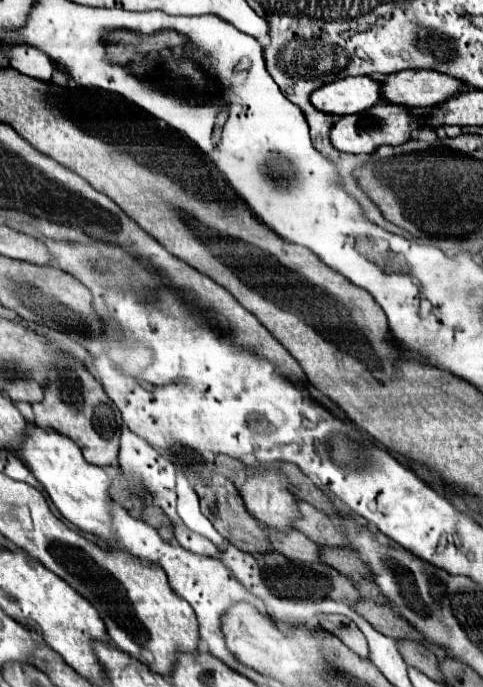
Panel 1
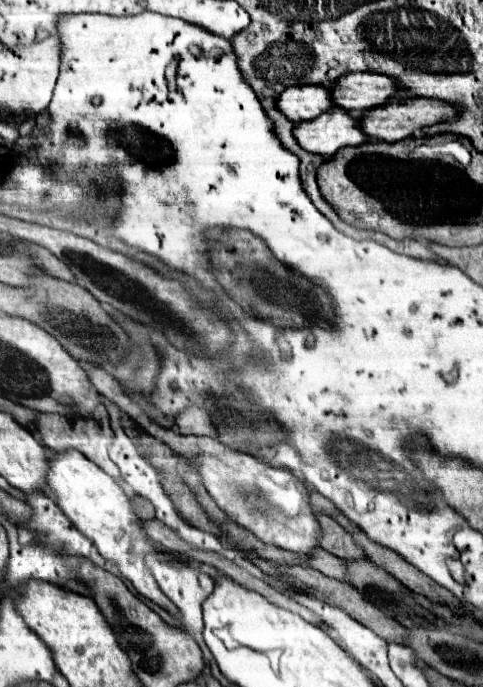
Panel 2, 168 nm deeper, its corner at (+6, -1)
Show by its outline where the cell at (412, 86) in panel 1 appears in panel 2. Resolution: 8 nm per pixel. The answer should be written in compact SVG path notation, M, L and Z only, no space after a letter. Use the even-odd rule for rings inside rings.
M350 72L338 78L332 88L332 102L346 110L348 114L366 114L372 106L380 106L388 102L388 98L398 92L392 78L384 78L384 74L368 74L368 72Z

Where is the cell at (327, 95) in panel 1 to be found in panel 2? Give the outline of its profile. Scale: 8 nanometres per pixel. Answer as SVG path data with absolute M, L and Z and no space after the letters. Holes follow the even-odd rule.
M292 86L286 88L278 100L278 110L292 122L310 120L322 114L322 110L334 108L330 102L330 90L324 86Z

